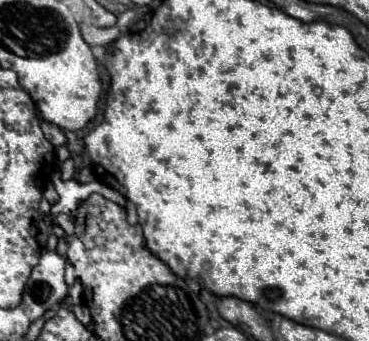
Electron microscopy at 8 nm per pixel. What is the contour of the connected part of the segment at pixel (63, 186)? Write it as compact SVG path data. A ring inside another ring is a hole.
M59 176L53 178L53 184L57 188L57 194L59 194L59 202L53 204L51 208L51 216L57 216L61 212L75 212L77 206L87 200L91 194L101 194L105 196L107 200L119 204L119 206L125 206L127 200L113 188L109 188L107 184L103 182L89 182L89 184L79 184L77 180L61 180Z

